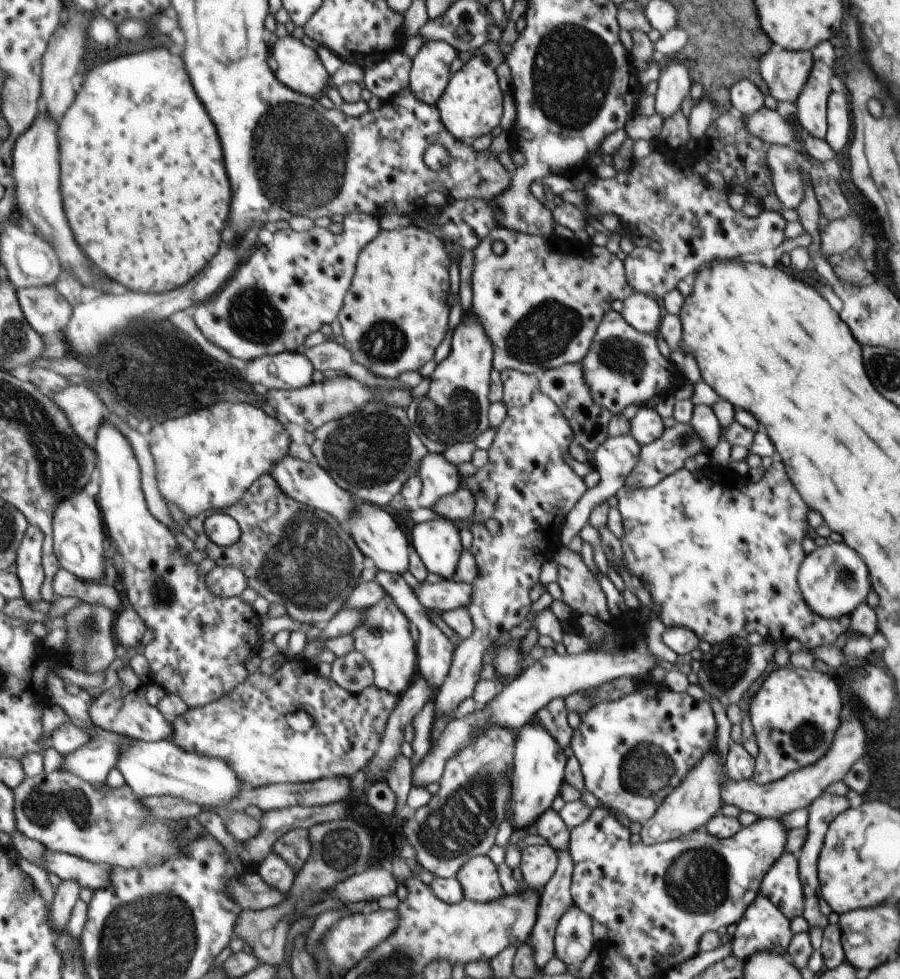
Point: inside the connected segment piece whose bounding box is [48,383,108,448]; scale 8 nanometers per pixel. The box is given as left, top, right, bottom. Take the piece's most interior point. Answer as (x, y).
(86, 412)

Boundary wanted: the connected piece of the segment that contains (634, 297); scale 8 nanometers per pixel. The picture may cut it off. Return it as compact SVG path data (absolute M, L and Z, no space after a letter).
M631 293L622 300L620 315L640 333L657 332L661 320L659 300L643 293Z

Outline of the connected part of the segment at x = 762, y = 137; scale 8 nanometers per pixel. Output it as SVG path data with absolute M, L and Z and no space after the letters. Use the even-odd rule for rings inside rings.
M763 106L753 114L742 116L744 124L751 135L765 145L793 145L791 125L777 111Z

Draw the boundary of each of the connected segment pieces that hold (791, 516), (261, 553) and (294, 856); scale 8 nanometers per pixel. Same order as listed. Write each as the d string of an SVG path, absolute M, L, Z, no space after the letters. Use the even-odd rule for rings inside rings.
M774 458L770 466L764 470L763 476L757 482L750 482L747 475L737 475L726 471L725 468L707 464L707 466L689 472L684 466L672 472L669 476L662 478L655 486L646 489L631 489L627 486L621 487L615 494L617 508L622 520L623 536L620 538L622 546L622 564L627 570L626 577L636 576L642 581L645 590L649 593L652 602L652 612L656 614L665 629L671 627L683 627L689 629L699 640L705 640L709 644L725 642L727 638L745 638L750 632L757 632L765 642L777 642L779 638L795 638L801 646L807 649L815 649L820 646L829 646L839 638L839 634L845 632L849 627L848 616L840 616L837 619L824 619L817 616L803 600L798 587L797 574L803 560L801 540L807 534L807 521L809 506L799 498L791 482L787 480L787 474L783 470L783 464Z
M267 473L258 482L248 488L241 499L223 512L233 516L242 526L242 539L230 547L215 544L204 528L204 521L211 512L203 512L189 520L189 526L196 533L195 549L200 550L220 567L241 569L248 578L248 586L263 596L269 603L280 602L287 609L287 616L303 624L323 626L341 612L348 604L348 598L355 590L355 570L363 570L362 552L357 550L354 536L326 510L310 507L291 498L277 483L271 473Z
M295 829L284 834L273 847L272 852L281 855L287 864L295 866L297 872L303 870L313 850L309 829Z

